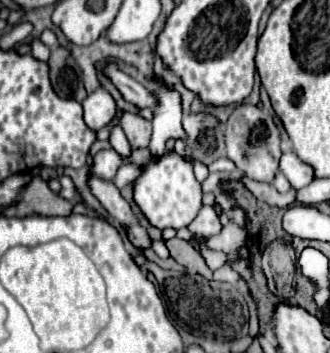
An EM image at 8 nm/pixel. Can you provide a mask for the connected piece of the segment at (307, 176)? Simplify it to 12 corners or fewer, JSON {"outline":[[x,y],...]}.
{"outline":[[284,153],[280,169],[294,189],[314,181],[314,169],[294,153]]}

